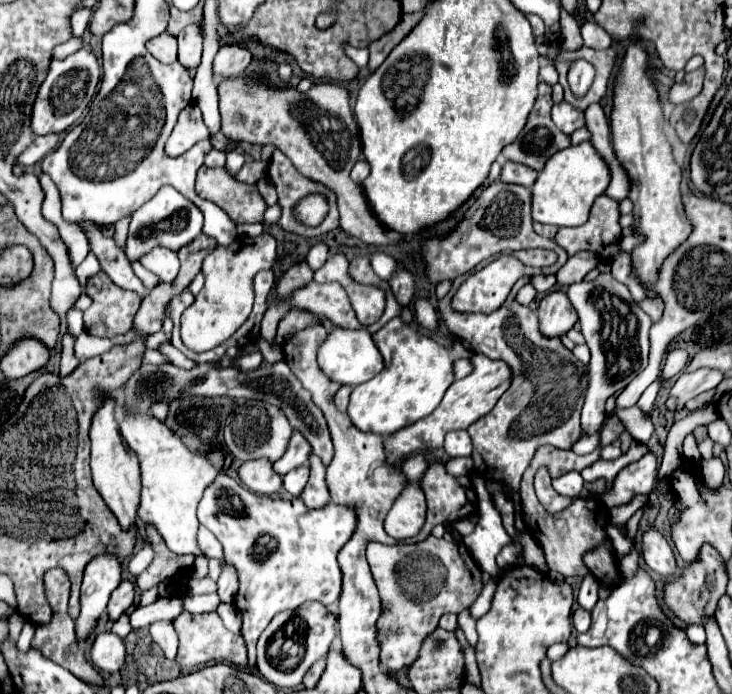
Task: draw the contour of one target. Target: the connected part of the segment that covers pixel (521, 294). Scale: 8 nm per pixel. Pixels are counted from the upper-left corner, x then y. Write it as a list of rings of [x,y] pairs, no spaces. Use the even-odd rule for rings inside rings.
[[[527,284],[518,291],[516,300],[519,304],[528,306],[534,300],[536,294],[537,292],[532,285]]]

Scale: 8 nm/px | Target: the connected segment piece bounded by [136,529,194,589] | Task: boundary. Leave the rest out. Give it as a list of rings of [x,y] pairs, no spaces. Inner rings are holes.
[[[154,529],[146,531],[146,541],[154,549],[154,559],[150,567],[136,579],[138,589],[150,589],[158,586],[162,579],[176,579],[178,573],[188,573],[194,561],[194,555],[176,555],[166,549],[162,537],[154,533]]]

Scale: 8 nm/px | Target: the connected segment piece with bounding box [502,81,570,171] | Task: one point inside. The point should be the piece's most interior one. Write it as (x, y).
(539, 140)

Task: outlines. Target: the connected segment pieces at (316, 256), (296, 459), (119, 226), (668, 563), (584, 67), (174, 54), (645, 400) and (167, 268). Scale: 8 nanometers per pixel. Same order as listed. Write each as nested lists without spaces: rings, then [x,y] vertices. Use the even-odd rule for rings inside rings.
[[[318,243],[318,245],[314,245],[314,247],[310,249],[310,253],[306,255],[306,263],[310,265],[312,271],[316,271],[318,267],[322,267],[322,265],[326,263],[328,251],[330,251],[330,249],[328,249],[326,243]]]
[[[294,431],[286,453],[274,463],[274,471],[280,475],[286,475],[288,471],[304,465],[308,461],[308,457],[310,457],[310,443],[302,437],[302,433]]]
[[[129,215],[128,217],[124,217],[124,219],[121,219],[115,225],[114,240],[116,241],[117,245],[123,250],[125,249],[125,242],[128,235],[130,220],[131,215]]]
[[[648,529],[642,535],[642,559],[646,561],[646,565],[650,569],[654,569],[656,573],[670,577],[676,573],[676,561],[672,555],[672,547],[668,545],[668,541],[664,539],[664,535],[656,529]]]
[[[578,59],[572,63],[572,67],[568,71],[568,83],[576,95],[584,95],[590,87],[592,79],[594,79],[594,67],[588,61]]]
[[[164,31],[162,35],[150,39],[146,43],[146,49],[162,63],[174,63],[178,59],[178,45],[176,45],[176,37],[170,35],[168,31]]]
[[[654,381],[654,383],[642,393],[642,397],[640,397],[640,409],[642,409],[644,413],[652,413],[652,409],[654,409],[654,399],[656,399],[658,389],[660,389],[660,381]]]
[[[156,247],[148,251],[146,255],[140,257],[140,263],[168,283],[174,281],[174,277],[178,275],[178,255],[166,247]]]

